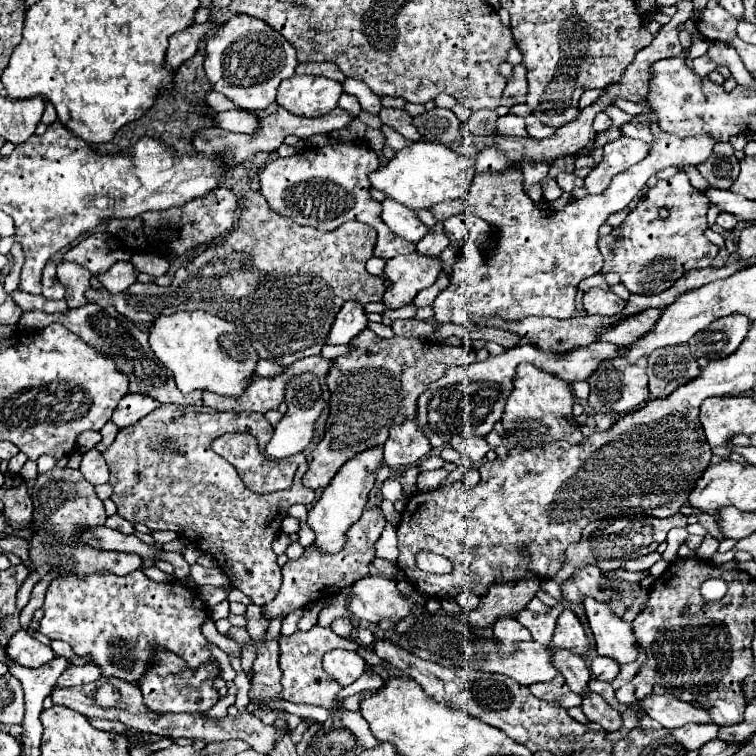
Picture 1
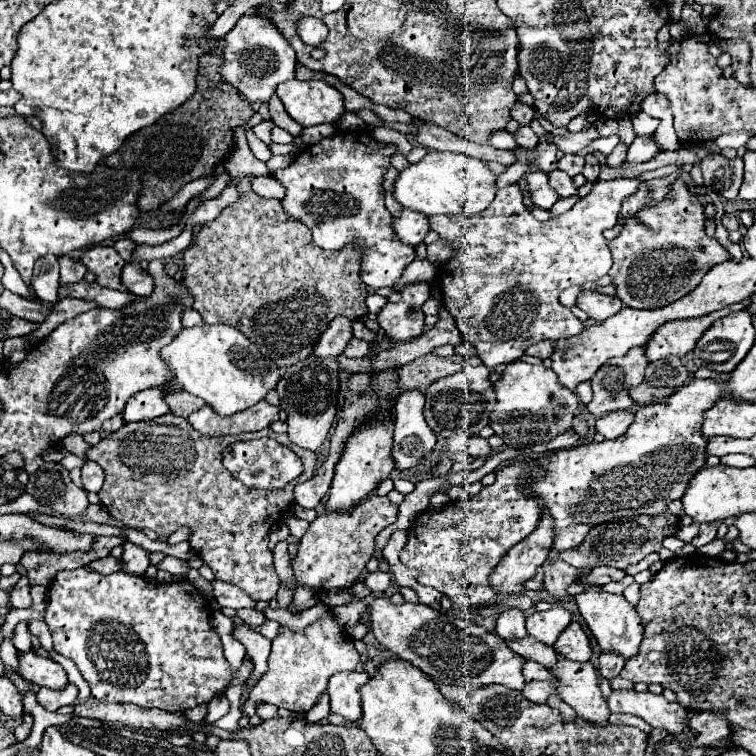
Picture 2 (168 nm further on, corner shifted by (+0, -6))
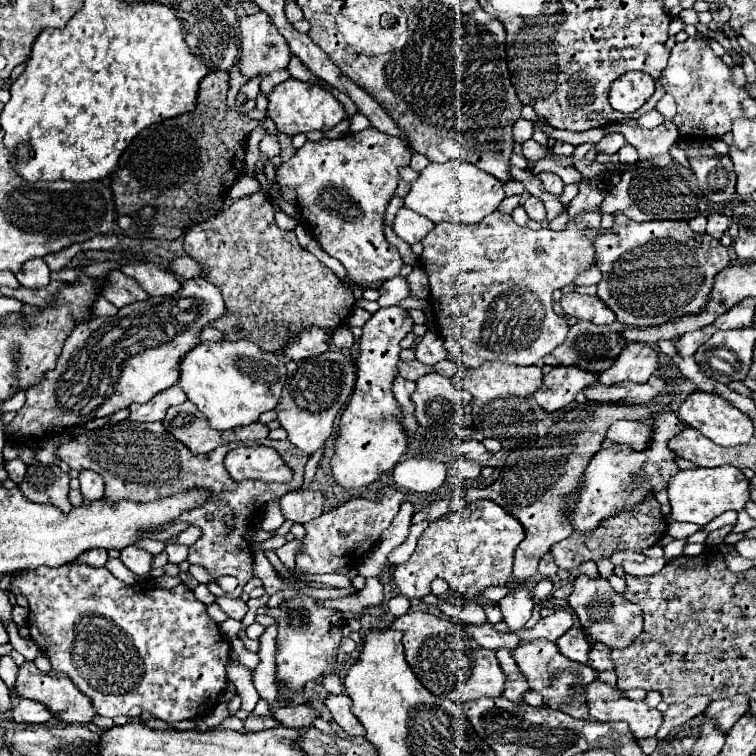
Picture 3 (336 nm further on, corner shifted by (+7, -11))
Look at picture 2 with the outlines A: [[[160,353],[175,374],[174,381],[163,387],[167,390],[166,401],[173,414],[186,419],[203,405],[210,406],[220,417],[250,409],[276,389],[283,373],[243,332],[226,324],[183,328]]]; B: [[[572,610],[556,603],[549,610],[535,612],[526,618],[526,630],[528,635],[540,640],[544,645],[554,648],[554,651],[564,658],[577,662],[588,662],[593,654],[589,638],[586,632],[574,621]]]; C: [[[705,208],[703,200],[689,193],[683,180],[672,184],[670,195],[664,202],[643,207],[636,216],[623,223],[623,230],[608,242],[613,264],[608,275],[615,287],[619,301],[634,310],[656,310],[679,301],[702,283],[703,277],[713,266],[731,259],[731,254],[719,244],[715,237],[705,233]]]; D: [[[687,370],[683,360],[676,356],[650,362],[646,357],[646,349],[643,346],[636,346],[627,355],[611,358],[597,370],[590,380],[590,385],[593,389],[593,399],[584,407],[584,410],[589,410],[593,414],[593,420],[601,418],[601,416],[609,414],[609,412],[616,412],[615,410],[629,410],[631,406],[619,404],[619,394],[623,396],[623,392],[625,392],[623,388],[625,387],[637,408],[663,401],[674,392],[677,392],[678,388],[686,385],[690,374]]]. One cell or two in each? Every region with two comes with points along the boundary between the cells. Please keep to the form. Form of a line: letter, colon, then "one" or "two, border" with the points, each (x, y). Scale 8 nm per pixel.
A: two, border (175, 380), (183, 390), (195, 395), (204, 404)
B: two, border (573, 621), (556, 638), (552, 646)
C: one
D: two, border (650, 362), (645, 368), (642, 380), (637, 385), (626, 387)

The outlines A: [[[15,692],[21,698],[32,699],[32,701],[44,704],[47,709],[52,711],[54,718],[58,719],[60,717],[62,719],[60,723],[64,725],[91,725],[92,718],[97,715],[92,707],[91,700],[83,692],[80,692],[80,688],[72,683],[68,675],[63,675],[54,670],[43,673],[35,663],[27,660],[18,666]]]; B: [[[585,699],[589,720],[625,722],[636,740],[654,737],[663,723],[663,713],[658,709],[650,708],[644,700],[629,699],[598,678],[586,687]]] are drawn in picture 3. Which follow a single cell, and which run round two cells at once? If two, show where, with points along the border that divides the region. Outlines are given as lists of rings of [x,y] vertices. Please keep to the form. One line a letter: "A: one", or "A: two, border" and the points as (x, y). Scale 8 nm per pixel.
A: one
B: one

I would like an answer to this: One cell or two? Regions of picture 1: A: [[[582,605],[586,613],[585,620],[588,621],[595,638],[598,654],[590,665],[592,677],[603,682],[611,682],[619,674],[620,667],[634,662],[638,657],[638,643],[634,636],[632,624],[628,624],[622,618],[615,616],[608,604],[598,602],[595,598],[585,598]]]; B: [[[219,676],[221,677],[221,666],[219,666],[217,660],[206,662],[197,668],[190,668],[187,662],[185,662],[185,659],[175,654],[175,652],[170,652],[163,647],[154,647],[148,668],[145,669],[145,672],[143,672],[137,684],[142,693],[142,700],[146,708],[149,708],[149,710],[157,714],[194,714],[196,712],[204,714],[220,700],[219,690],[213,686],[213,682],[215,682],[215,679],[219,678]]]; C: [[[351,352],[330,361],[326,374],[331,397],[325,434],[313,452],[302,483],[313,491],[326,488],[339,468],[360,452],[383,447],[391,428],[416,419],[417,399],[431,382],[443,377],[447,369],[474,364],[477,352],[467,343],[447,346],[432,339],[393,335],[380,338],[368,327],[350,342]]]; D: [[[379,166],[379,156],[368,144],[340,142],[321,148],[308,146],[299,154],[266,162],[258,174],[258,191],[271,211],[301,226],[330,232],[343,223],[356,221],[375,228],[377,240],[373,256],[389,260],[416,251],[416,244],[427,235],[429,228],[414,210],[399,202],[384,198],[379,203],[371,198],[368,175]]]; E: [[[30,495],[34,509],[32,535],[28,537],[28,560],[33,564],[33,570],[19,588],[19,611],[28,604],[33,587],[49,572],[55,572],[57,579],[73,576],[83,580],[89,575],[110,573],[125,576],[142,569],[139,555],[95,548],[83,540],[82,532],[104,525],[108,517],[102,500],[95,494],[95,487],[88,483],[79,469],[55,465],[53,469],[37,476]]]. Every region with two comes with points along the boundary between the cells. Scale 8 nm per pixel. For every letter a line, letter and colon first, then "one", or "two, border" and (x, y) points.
A: two, border (598, 655), (610, 657), (620, 666)
B: one
C: one
D: two, border (380, 203), (379, 217), (382, 221), (396, 235), (411, 241), (415, 245)
E: one

